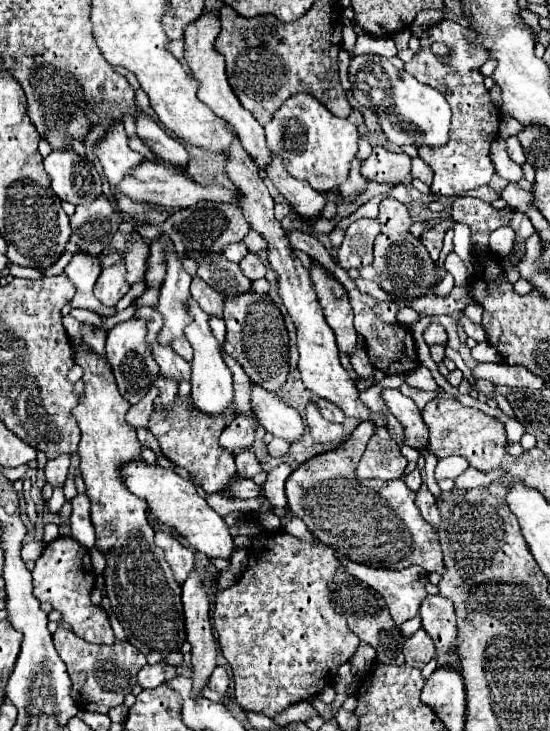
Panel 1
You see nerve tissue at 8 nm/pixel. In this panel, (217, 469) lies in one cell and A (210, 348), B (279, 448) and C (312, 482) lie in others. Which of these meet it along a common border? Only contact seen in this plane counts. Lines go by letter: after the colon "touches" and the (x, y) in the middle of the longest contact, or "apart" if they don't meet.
A: touches (204, 413)
B: apart
C: apart

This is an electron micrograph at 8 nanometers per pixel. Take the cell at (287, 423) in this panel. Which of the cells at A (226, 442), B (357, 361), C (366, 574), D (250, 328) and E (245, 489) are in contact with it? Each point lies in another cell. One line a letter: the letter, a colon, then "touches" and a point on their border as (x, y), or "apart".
A: touches (253, 418)
B: apart
C: apart
D: touches (264, 388)
E: apart

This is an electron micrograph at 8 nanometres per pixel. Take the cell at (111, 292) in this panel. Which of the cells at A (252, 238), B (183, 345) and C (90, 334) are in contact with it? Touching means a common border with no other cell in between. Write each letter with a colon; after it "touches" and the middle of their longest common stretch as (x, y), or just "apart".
A: apart
B: apart
C: apart

